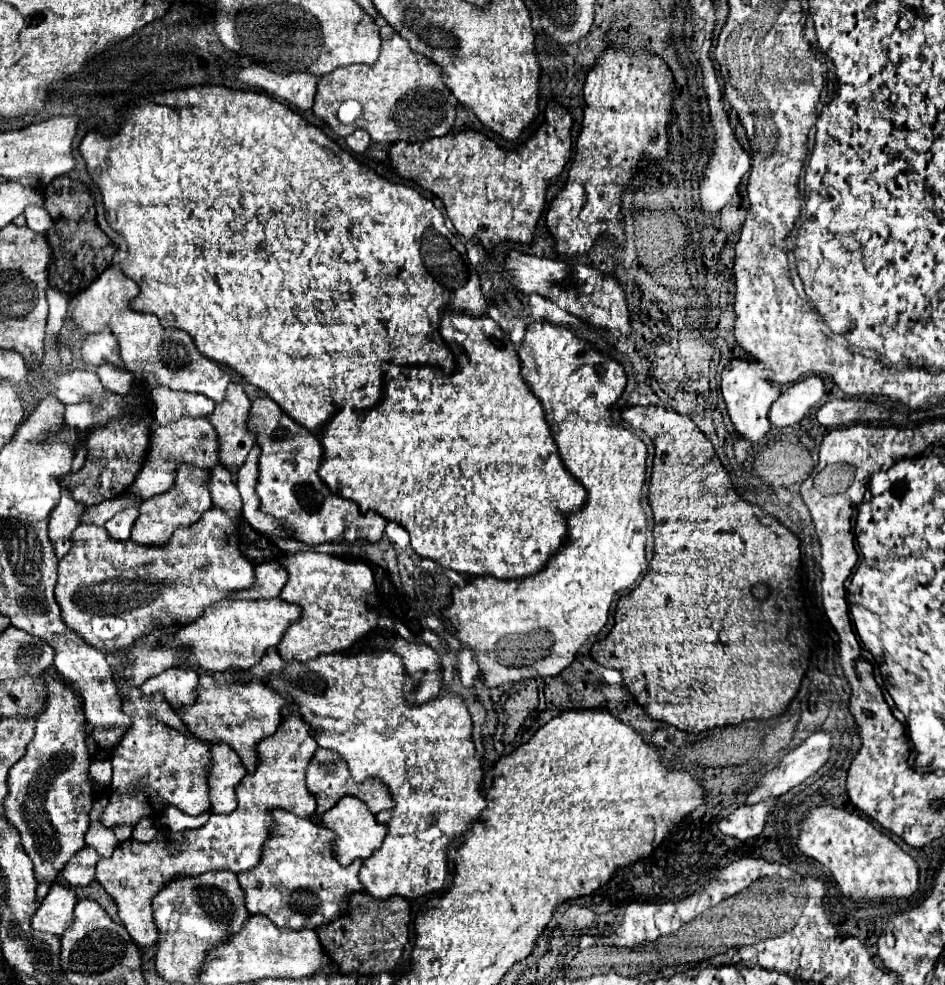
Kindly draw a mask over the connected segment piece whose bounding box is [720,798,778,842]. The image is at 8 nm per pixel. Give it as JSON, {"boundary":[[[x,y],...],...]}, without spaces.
{"boundary":[[[768,798],[766,802],[758,802],[758,804],[744,804],[740,808],[736,808],[730,816],[722,818],[720,822],[720,832],[726,836],[734,836],[738,840],[748,840],[748,838],[756,838],[764,832],[766,826],[766,818],[770,814],[770,810],[774,808],[778,798]]]}

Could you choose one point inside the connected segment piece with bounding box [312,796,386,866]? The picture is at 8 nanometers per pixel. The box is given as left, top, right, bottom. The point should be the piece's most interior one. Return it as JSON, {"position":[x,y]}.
{"position":[359,834]}

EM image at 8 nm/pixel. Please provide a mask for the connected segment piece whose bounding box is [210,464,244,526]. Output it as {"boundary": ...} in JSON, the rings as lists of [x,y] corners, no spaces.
{"boundary":[[[216,464],[212,468],[212,478],[210,478],[210,490],[212,490],[212,500],[214,506],[218,506],[222,512],[226,512],[230,516],[230,520],[240,526],[242,518],[242,500],[240,500],[240,492],[236,488],[236,484],[232,482],[230,472],[222,466]]]}

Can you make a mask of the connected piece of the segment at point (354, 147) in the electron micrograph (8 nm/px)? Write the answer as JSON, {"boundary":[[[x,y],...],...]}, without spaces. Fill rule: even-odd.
{"boundary":[[[356,130],[356,132],[352,132],[352,134],[346,138],[346,144],[348,144],[348,148],[350,148],[352,152],[362,154],[362,152],[368,148],[368,144],[370,144],[370,136],[368,136],[366,130]]]}

